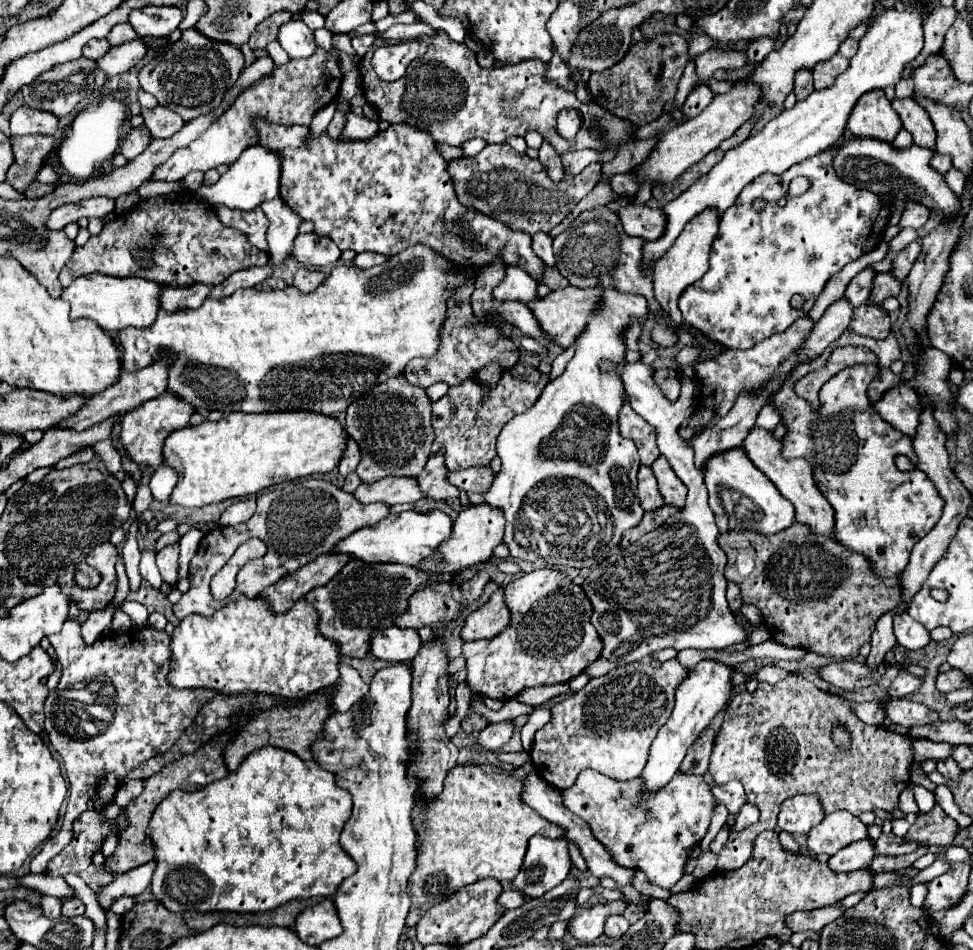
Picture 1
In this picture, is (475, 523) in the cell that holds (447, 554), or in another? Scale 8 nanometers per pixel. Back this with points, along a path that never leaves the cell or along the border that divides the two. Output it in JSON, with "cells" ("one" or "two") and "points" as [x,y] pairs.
{"cells":"one","points":[[464,542]]}

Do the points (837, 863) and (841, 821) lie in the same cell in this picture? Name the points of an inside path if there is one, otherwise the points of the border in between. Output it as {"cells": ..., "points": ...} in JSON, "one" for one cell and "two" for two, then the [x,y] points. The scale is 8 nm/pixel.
{"cells":"two","points":[[830,856],[833,856],[834,854],[836,854],[836,852],[843,850],[846,846],[852,845],[852,842],[861,842],[862,840],[870,839]]}

